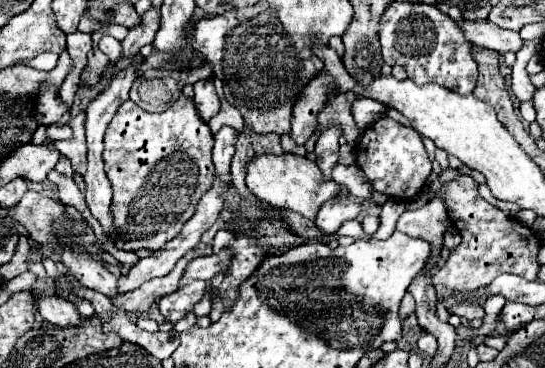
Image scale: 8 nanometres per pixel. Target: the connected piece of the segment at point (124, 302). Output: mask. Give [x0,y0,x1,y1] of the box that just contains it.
[113,247,211,321]

